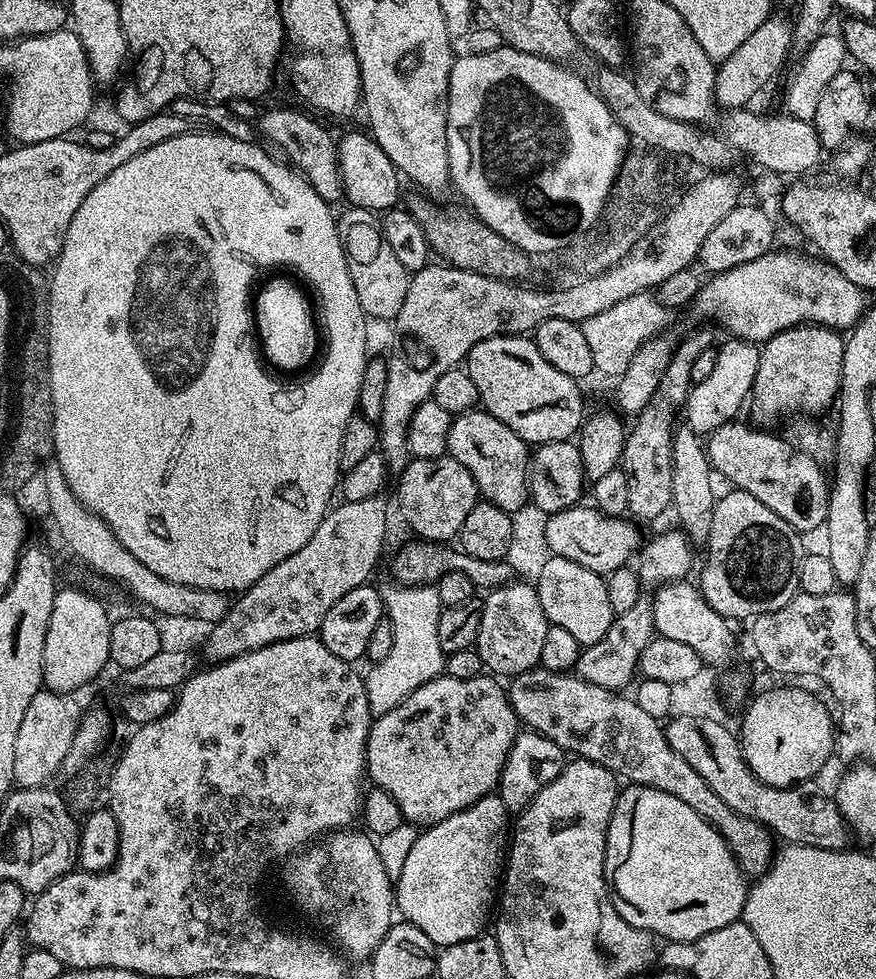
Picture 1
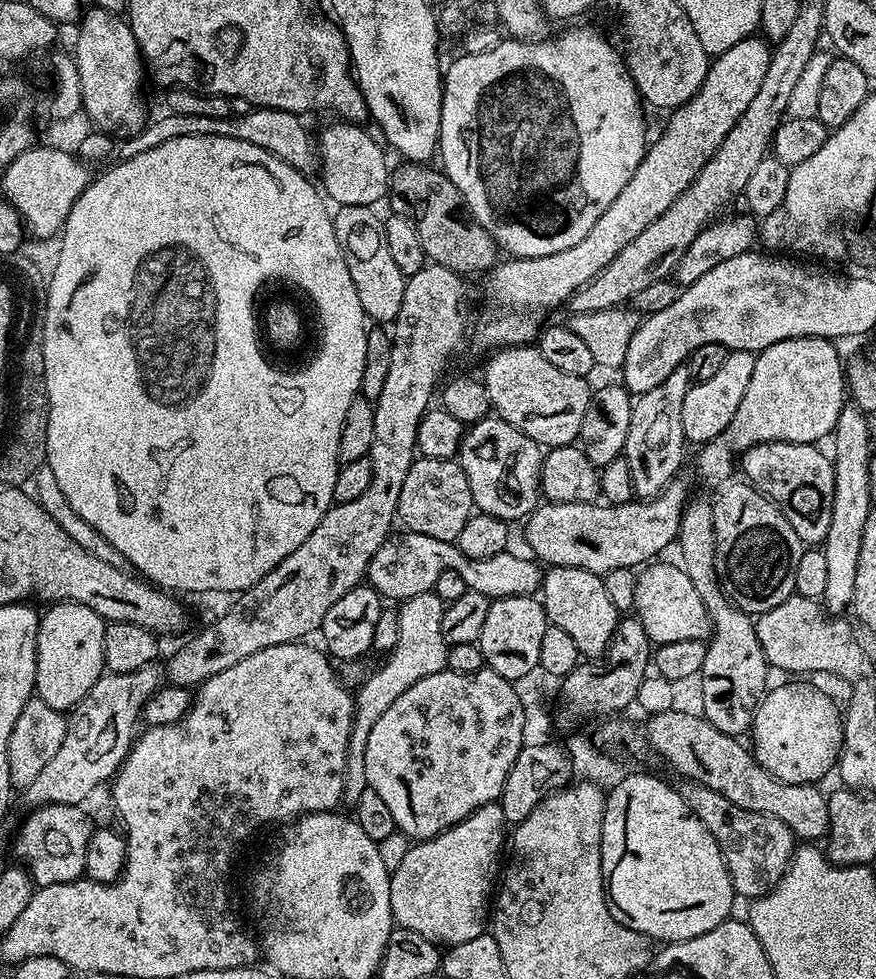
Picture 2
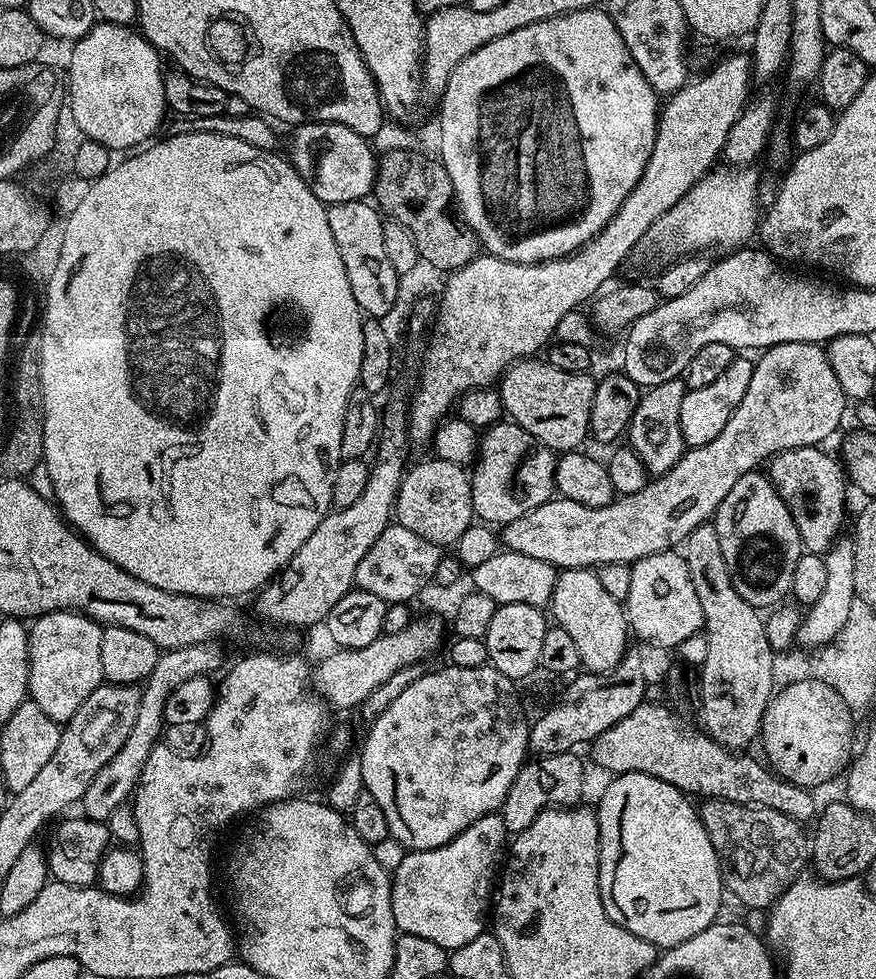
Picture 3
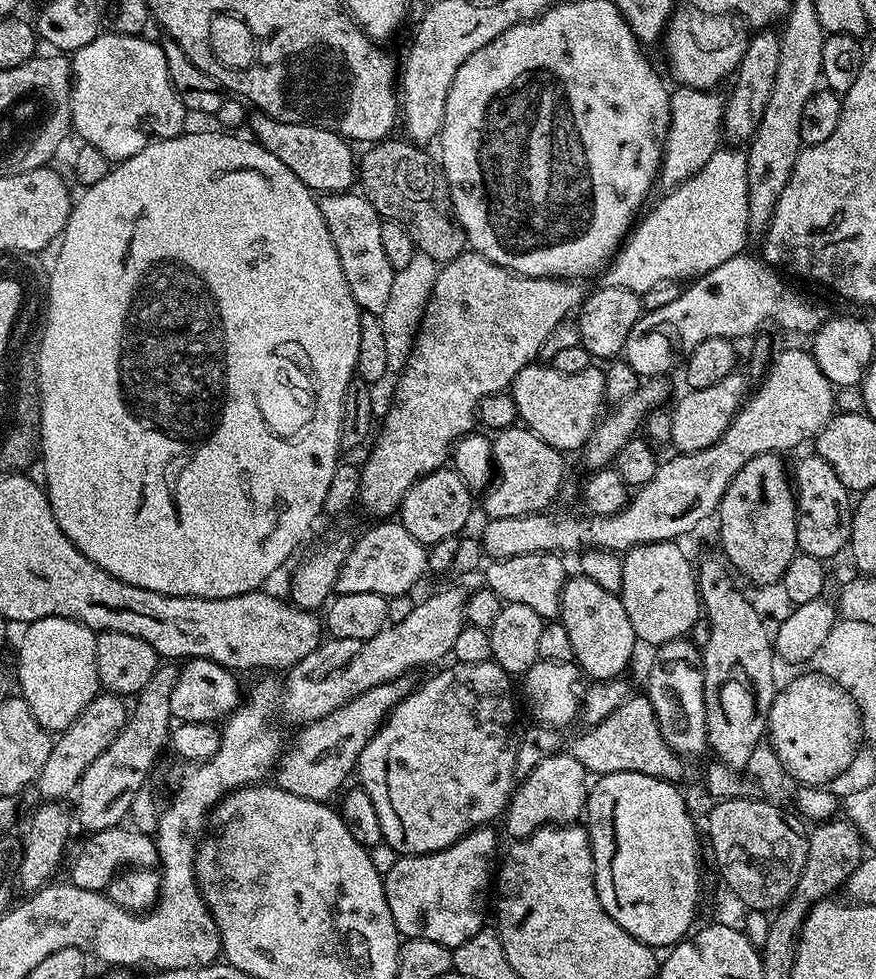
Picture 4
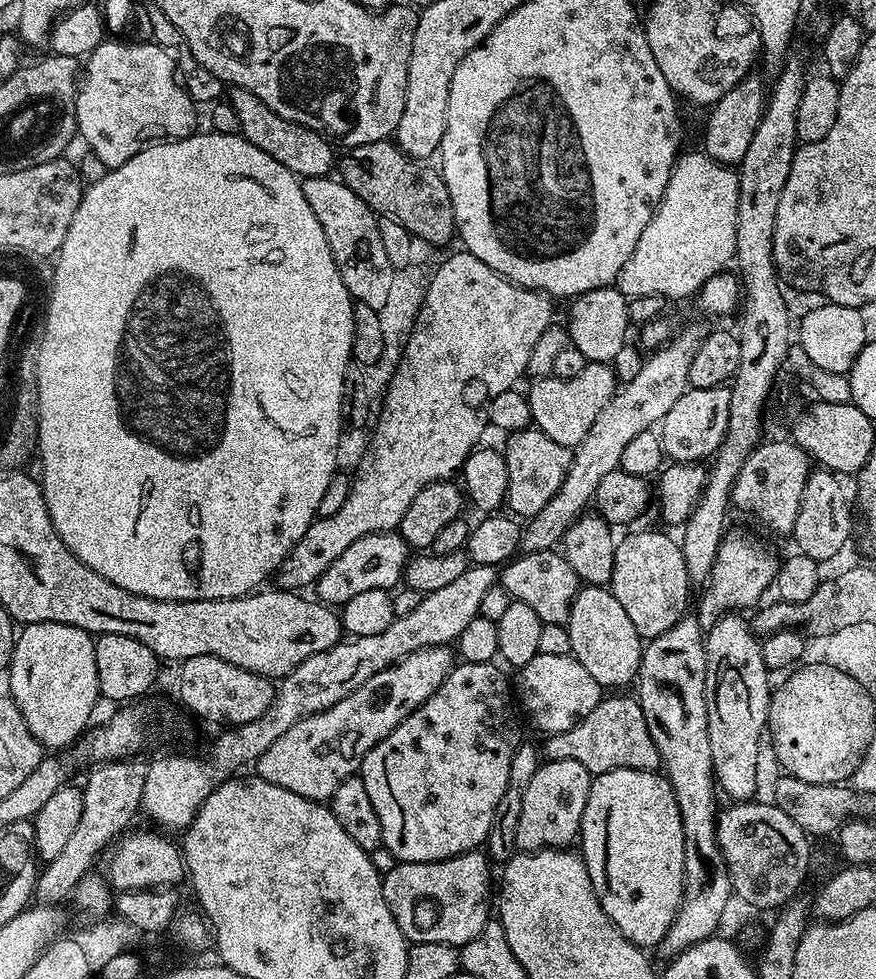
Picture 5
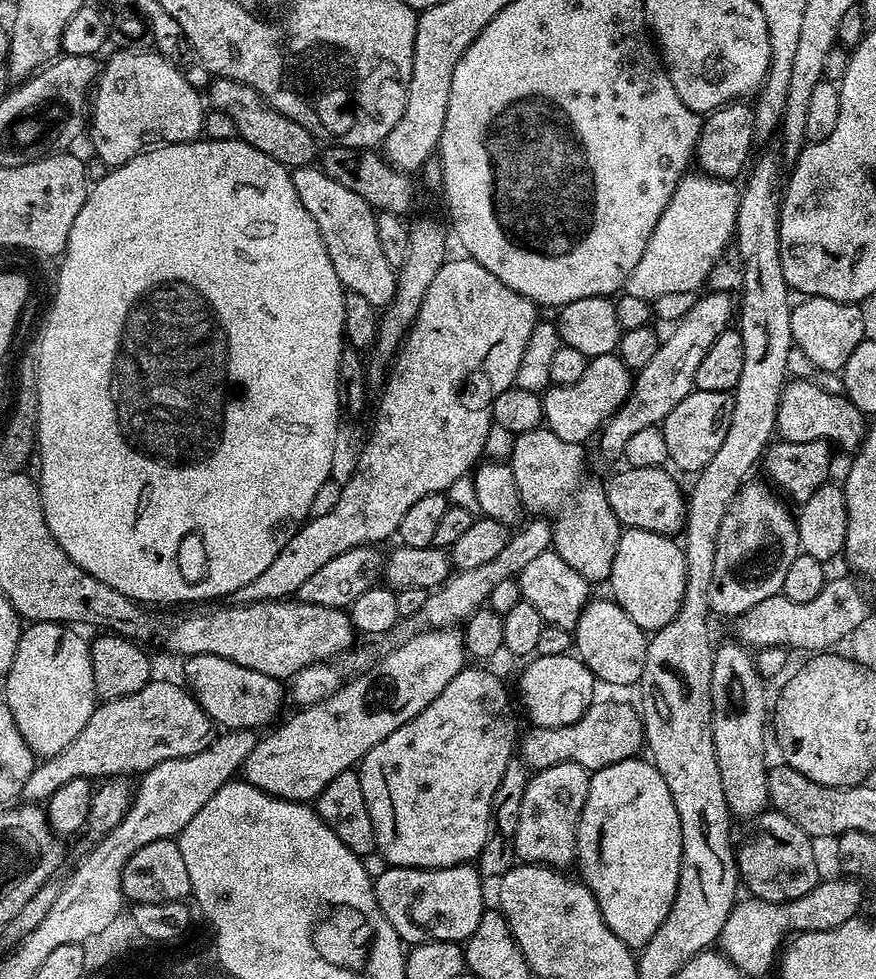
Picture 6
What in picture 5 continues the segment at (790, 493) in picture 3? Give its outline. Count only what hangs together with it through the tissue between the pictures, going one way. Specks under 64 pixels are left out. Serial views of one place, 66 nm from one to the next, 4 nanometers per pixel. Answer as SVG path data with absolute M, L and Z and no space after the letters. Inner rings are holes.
M814 470L811 472L811 474L808 476L808 481L806 482L806 490L802 494L802 502L800 503L800 509L798 510L798 518L794 522L794 526L792 527L790 536L791 539L796 539L796 548L795 551L799 553L801 556L809 556L810 558L814 558L815 560L821 561L821 562L827 562L827 560L832 560L835 558L836 555L839 554L840 551L843 550L844 547L848 544L848 539L852 536L852 508L854 512L854 504L852 501L852 504L850 501L848 501L848 492L846 489L843 488L842 485L840 485L841 477L837 475L835 472L829 472L827 470Z

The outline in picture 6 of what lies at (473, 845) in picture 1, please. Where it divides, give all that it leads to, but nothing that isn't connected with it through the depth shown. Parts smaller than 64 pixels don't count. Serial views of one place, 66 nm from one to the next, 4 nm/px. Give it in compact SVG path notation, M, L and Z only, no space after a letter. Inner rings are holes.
M455 864L449 868L388 866L374 883L382 914L386 914L390 926L394 926L400 939L408 946L431 940L467 942L474 930L478 930L478 922L482 922L482 914L486 911L485 881L479 867L472 864Z

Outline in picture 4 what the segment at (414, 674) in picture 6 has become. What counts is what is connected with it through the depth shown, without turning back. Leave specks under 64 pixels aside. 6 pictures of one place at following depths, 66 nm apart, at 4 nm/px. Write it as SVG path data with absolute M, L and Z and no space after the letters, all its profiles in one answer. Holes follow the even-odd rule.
M408 678L390 680L358 694L338 710L326 714L326 718L318 718L313 724L303 725L297 731L300 733L292 748L290 744L283 749L274 772L276 787L290 794L298 794L298 798L331 801L331 796L335 797L349 783L348 775L357 771L360 755L362 750L366 750L370 738L374 738L389 712L404 701L413 687L413 681L408 681Z

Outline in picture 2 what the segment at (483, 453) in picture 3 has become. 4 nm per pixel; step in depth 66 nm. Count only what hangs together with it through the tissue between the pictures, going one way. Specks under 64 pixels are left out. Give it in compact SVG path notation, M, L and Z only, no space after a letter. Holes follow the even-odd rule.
M495 414L487 415L465 431L458 453L458 463L466 474L466 482L470 482L475 511L509 522L523 521L541 503L543 461L544 452L534 438L522 434L522 430L510 426L510 422L501 420Z

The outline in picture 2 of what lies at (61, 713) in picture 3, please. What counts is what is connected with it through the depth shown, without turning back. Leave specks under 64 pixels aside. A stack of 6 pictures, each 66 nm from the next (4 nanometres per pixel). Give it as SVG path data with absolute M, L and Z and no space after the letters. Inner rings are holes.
M69 600L56 602L51 605L52 608L46 611L40 617L40 633L36 641L38 650L36 651L36 691L35 695L48 706L54 706L56 710L67 713L75 708L76 703L98 682L100 676L105 675L104 666L104 630L106 622L90 606L75 604Z

